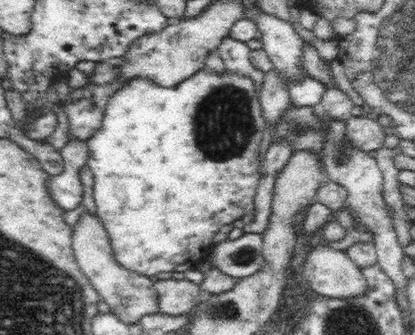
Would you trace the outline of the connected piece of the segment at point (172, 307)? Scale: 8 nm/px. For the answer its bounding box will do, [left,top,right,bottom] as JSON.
[155,278,205,316]

